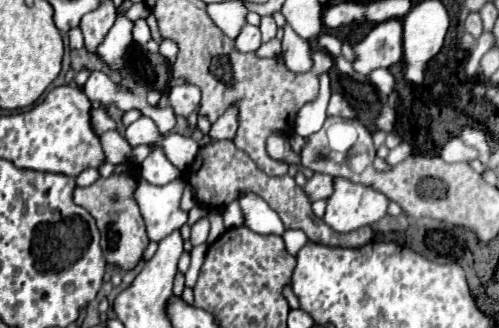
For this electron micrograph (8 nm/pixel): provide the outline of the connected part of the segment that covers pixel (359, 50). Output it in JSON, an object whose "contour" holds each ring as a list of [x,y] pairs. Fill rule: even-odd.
{"contour":[[[386,20],[376,24],[354,50],[358,54],[354,70],[358,74],[368,76],[374,68],[390,68],[402,58],[402,22]]]}

